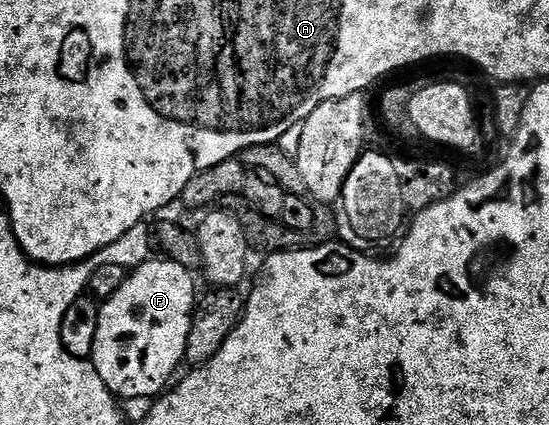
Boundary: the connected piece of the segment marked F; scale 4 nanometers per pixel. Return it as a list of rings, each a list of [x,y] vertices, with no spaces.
[[[148,260],[134,267],[128,273],[125,284],[121,284],[121,288],[117,288],[117,292],[113,292],[113,296],[100,305],[103,307],[99,312],[98,303],[93,298],[84,296],[75,300],[62,317],[61,336],[66,351],[75,358],[89,358],[101,380],[119,400],[154,399],[164,393],[165,387],[176,377],[175,369],[179,365],[182,367],[185,362],[185,344],[197,301],[195,282],[191,279],[194,277],[192,271],[181,264],[166,260],[155,261]]]

